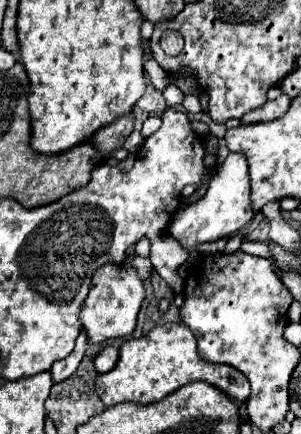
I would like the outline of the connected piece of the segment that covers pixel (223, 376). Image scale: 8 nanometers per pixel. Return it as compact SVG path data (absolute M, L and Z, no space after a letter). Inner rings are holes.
M166 323L154 327L148 335L140 339L124 341L116 367L96 377L96 393L106 407L128 401L138 405L150 405L194 381L206 381L224 391L234 401L246 401L250 395L248 379L238 369L232 369L230 365L212 365L200 361L192 331L182 323Z

